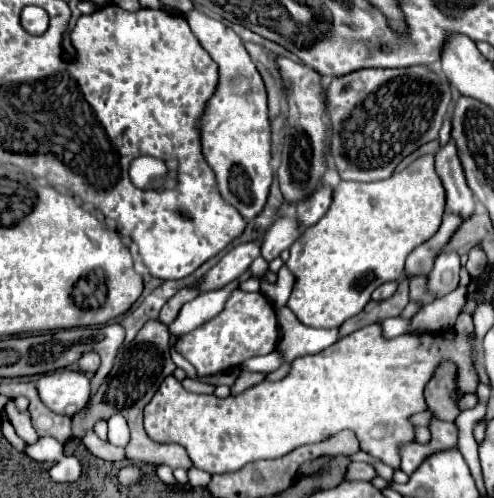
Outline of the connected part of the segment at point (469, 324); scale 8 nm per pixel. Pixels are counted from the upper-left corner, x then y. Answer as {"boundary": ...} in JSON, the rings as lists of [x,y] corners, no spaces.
{"boundary":[[[461,313],[454,325],[454,331],[458,333],[474,334],[474,324],[472,316],[466,313]]]}

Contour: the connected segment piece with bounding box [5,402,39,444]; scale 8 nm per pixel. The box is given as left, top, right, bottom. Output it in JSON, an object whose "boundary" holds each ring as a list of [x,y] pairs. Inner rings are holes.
{"boundary":[[[9,402],[9,404],[5,406],[5,410],[7,410],[7,414],[9,414],[9,420],[11,420],[15,432],[17,432],[27,444],[35,444],[35,440],[39,440],[39,436],[37,436],[37,432],[35,432],[33,426],[31,426],[29,412],[19,412],[13,402]]]}

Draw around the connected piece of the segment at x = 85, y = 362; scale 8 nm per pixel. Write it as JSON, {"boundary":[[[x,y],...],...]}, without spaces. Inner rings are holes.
{"boundary":[[[95,352],[83,354],[81,360],[79,360],[79,368],[81,368],[83,372],[97,372],[99,366],[101,366],[101,358],[99,358],[99,354],[95,354]]]}

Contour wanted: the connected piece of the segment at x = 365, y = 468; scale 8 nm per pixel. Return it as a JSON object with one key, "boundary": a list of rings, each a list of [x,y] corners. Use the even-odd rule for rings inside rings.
{"boundary":[[[351,462],[345,472],[345,480],[371,480],[375,478],[375,470],[367,462]]]}

